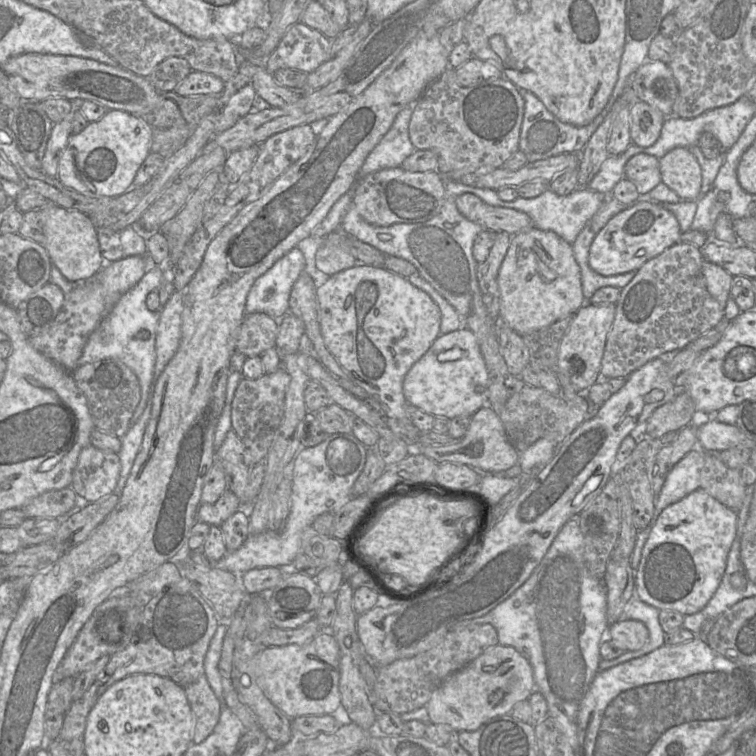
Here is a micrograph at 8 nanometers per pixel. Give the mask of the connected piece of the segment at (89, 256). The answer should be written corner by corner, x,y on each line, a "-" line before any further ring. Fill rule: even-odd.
54,203
41,208
43,214
44,244
51,263
70,281
82,282
95,275
104,266
97,229
89,216
68,210

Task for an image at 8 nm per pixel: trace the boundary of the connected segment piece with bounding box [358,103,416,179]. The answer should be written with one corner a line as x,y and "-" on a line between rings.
411,103
398,113
389,131
365,159
358,179
383,169
400,167
415,151
409,137
409,124
415,107
416,103

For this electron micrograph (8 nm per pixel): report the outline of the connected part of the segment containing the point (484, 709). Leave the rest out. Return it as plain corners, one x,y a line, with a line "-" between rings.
497,644
446,678
433,691
425,707
432,724
448,726
455,733
475,731
494,717
510,714
514,705
527,700
534,689
528,660
514,647

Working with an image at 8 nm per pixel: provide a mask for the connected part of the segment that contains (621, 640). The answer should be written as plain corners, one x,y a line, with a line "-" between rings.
621,618
609,625
607,637
616,641
623,651
636,651
648,641
649,630
642,621

